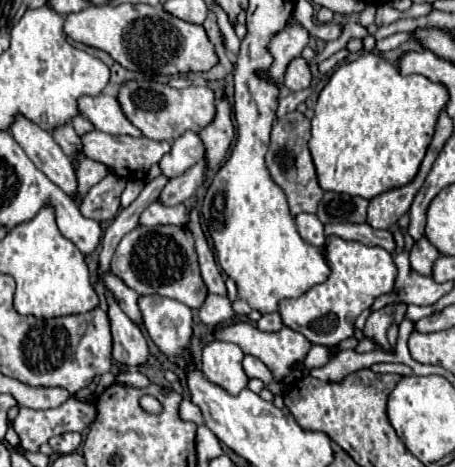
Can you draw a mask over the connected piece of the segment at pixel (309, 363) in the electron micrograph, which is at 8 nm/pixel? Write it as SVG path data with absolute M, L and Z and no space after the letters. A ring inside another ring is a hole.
M313 345L311 351L307 353L303 365L305 369L315 369L315 367L323 367L331 361L331 351L325 345Z

